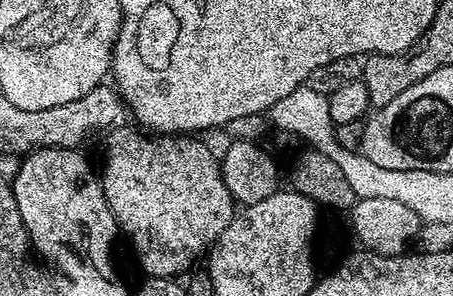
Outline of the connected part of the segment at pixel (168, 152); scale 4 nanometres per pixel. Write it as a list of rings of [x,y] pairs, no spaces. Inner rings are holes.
[[[117,126],[107,133],[102,183],[106,202],[114,214],[119,231],[128,235],[134,251],[140,255],[145,277],[180,278],[211,248],[212,243],[230,226],[238,208],[221,172],[221,161],[192,134],[149,134],[139,127]]]

